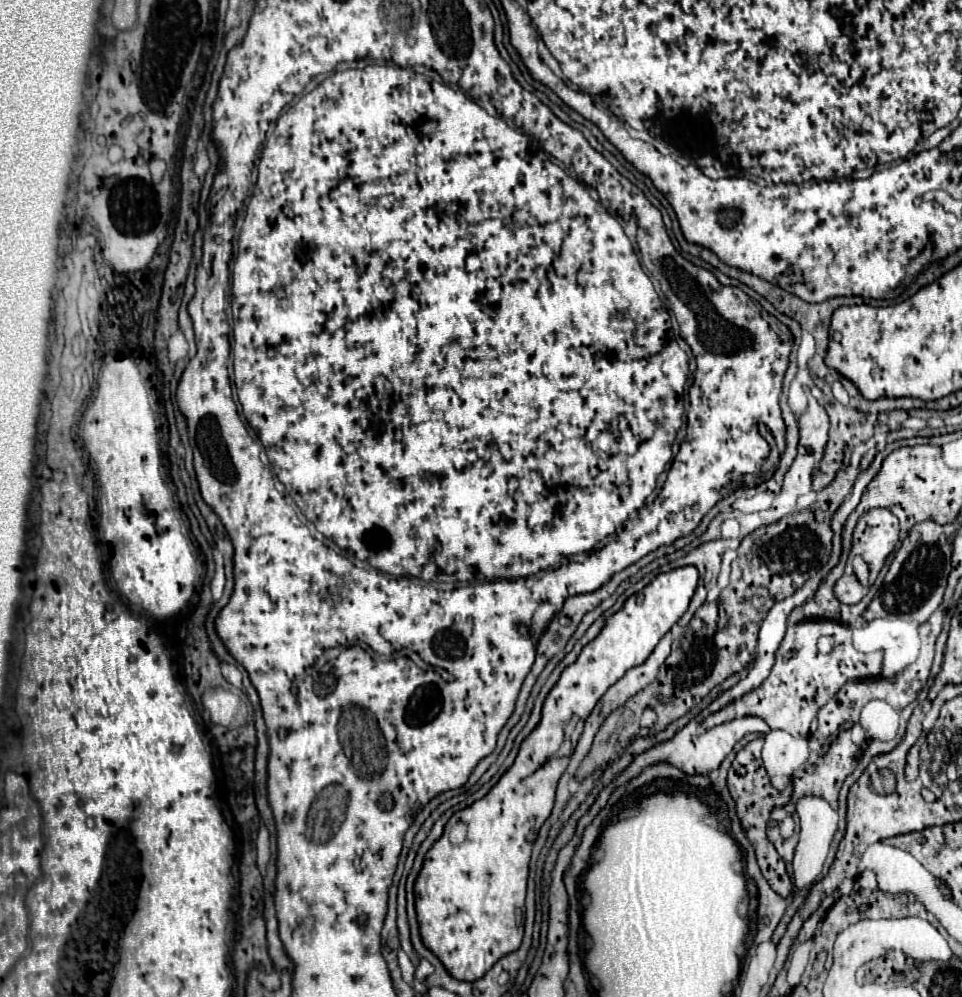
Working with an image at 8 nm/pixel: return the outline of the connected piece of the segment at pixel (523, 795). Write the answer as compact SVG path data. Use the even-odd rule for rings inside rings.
M694 565L660 573L644 587L640 603L636 603L636 597L630 597L620 611L608 617L596 639L562 671L542 705L540 723L522 741L512 767L488 795L450 819L442 837L426 853L424 867L414 885L420 935L426 947L446 963L446 969L456 979L480 979L502 955L520 947L532 843L542 823L550 817L558 779L576 747L584 721L606 689L630 667L644 663L660 637L684 615L696 583L698 571ZM456 821L468 825L468 837L462 845L448 841L448 831Z

